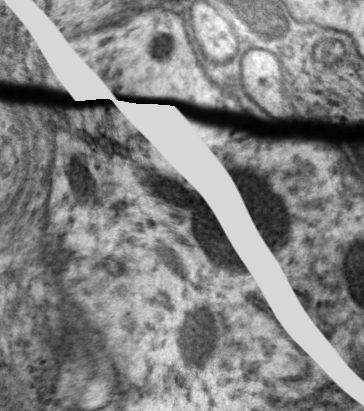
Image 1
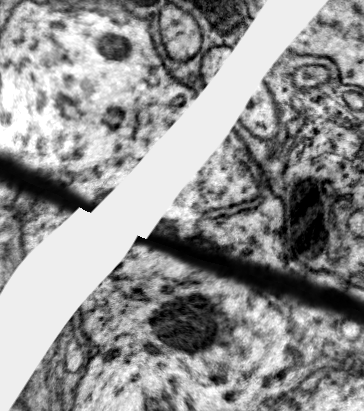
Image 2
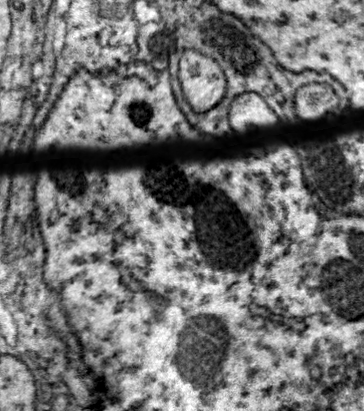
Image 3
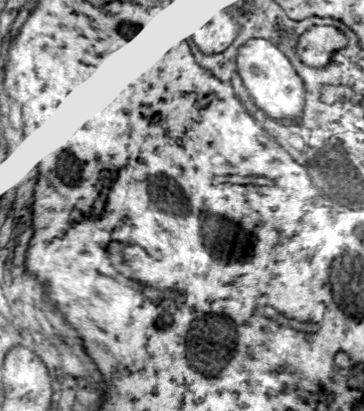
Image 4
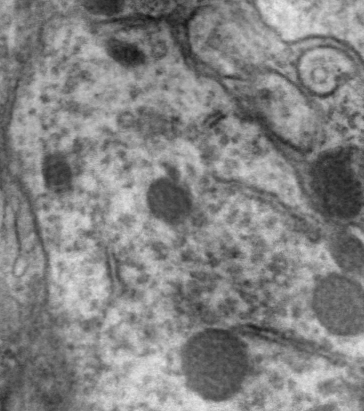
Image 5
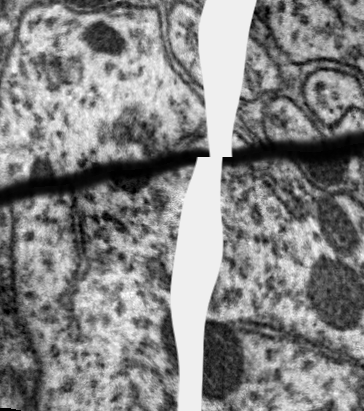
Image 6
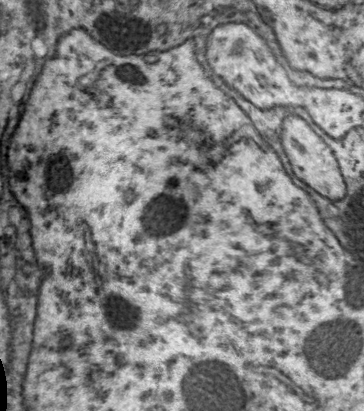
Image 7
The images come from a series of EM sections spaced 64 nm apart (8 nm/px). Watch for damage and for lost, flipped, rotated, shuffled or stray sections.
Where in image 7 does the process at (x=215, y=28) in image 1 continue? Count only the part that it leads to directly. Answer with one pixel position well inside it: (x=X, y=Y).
(x=243, y=59)

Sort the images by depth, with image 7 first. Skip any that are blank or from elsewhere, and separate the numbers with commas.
7, 6, 5, 4, 3, 2, 1

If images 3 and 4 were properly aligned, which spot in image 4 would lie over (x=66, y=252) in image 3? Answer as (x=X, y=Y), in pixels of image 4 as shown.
(x=57, y=239)

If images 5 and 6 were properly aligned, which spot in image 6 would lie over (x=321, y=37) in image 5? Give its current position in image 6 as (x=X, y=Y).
(x=332, y=61)

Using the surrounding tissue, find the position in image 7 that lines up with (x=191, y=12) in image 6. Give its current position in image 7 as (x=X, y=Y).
(x=235, y=32)

